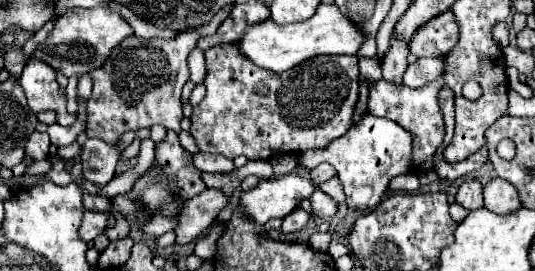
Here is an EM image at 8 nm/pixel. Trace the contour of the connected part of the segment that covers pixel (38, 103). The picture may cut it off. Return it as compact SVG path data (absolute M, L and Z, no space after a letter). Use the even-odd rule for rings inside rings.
M30 60L20 76L20 84L26 92L28 108L34 114L44 112L44 110L56 110L56 112L62 110L64 112L66 96L60 94L56 74L48 64L44 64L40 60Z

